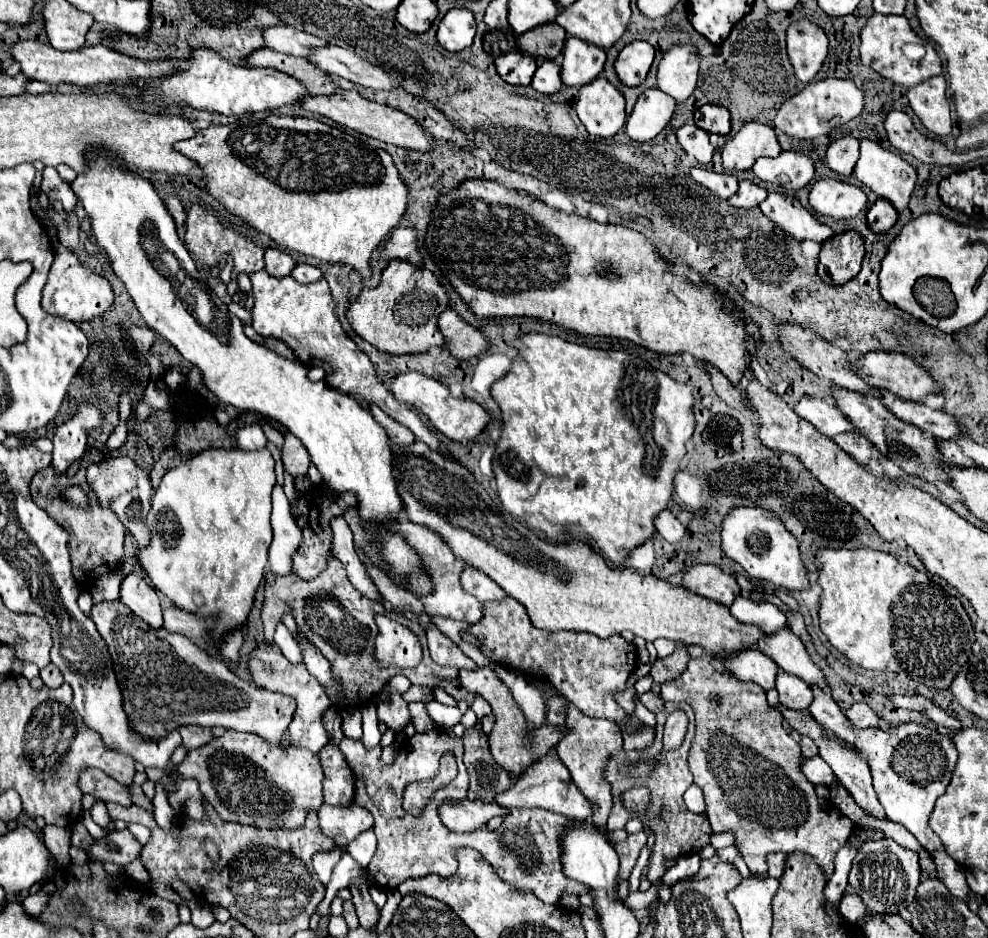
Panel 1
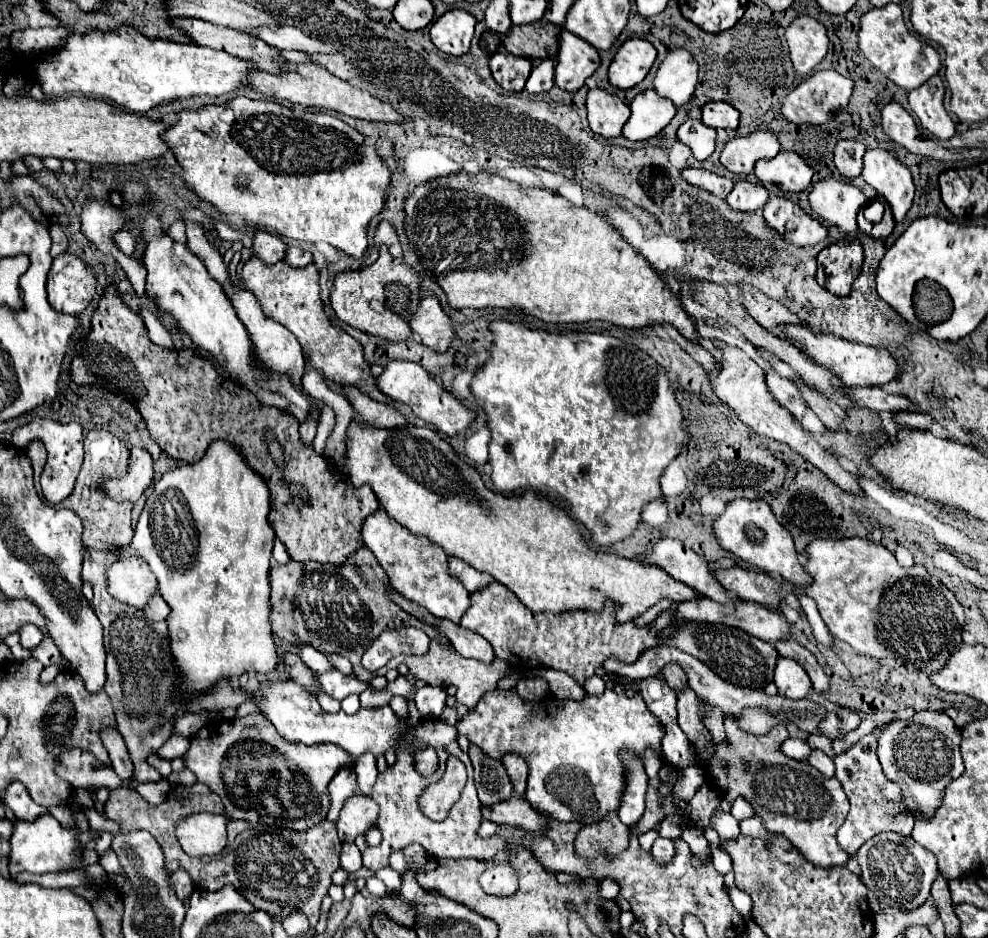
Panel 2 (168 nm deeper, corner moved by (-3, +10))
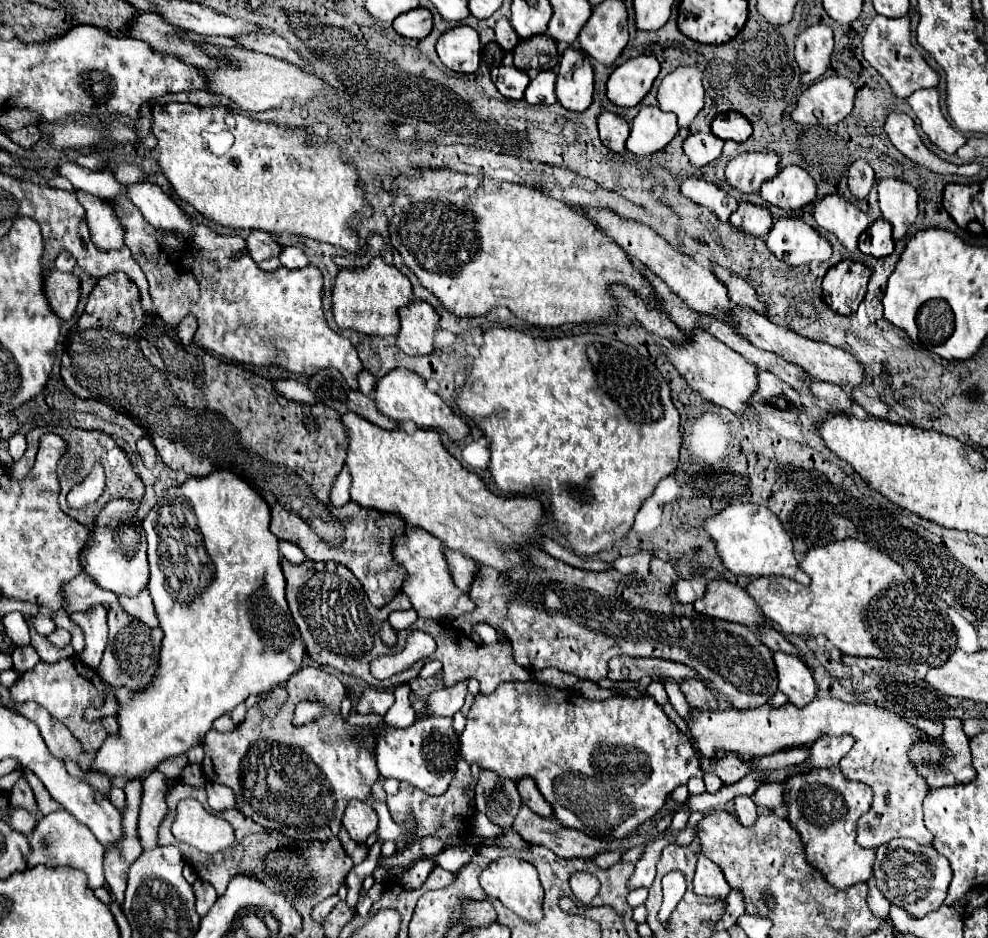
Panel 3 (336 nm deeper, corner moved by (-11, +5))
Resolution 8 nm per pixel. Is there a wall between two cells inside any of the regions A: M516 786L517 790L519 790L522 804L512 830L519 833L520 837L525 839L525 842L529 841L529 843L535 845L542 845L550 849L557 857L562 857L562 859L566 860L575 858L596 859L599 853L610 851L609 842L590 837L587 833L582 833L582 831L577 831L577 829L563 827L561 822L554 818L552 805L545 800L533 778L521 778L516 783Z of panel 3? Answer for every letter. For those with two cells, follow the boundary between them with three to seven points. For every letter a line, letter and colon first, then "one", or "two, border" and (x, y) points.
A: two, border (522, 804), (525, 804), (538, 816), (553, 818)

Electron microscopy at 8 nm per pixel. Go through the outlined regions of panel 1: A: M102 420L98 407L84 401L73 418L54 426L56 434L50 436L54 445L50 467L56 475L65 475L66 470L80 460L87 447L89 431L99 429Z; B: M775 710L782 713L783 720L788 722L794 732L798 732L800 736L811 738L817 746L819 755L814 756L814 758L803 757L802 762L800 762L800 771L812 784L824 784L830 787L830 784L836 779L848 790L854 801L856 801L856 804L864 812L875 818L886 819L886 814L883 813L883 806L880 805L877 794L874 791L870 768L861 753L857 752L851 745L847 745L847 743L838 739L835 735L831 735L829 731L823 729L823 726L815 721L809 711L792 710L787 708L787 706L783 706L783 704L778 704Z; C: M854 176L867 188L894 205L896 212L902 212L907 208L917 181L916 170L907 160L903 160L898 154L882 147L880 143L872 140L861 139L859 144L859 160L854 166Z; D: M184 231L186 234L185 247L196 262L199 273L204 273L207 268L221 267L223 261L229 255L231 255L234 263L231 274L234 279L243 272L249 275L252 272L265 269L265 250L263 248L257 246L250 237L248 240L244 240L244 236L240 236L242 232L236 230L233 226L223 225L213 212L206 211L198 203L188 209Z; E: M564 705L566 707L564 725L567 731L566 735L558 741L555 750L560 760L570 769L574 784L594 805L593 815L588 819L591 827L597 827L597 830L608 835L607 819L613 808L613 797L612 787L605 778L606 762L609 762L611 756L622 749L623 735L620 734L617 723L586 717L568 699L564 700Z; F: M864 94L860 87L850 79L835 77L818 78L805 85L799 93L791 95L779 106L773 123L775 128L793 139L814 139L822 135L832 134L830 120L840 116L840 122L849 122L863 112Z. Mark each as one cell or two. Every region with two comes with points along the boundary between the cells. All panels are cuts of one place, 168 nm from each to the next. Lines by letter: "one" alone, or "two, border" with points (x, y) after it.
A: one
B: two, border (819, 754), (831, 769), (835, 778)
C: one
D: one
E: one
F: one

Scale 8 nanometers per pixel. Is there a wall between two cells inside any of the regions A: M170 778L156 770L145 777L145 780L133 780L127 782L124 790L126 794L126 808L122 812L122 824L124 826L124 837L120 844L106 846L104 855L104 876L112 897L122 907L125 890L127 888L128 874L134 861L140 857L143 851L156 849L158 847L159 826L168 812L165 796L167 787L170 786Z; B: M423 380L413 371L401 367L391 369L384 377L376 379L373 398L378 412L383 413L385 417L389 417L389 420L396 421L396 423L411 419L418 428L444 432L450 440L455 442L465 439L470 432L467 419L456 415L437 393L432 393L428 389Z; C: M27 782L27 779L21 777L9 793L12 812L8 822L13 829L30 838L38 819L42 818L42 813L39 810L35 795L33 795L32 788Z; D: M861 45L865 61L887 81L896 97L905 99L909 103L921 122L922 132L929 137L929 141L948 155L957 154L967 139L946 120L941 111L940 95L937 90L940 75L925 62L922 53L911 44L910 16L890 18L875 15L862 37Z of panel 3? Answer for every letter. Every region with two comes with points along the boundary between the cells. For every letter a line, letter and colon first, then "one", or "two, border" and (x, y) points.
A: two, border (142, 780), (136, 834), (139, 844), (144, 850)
B: one
C: two, border (12, 808), (25, 808), (37, 820)
D: two, border (936, 88), (919, 88), (906, 100)

